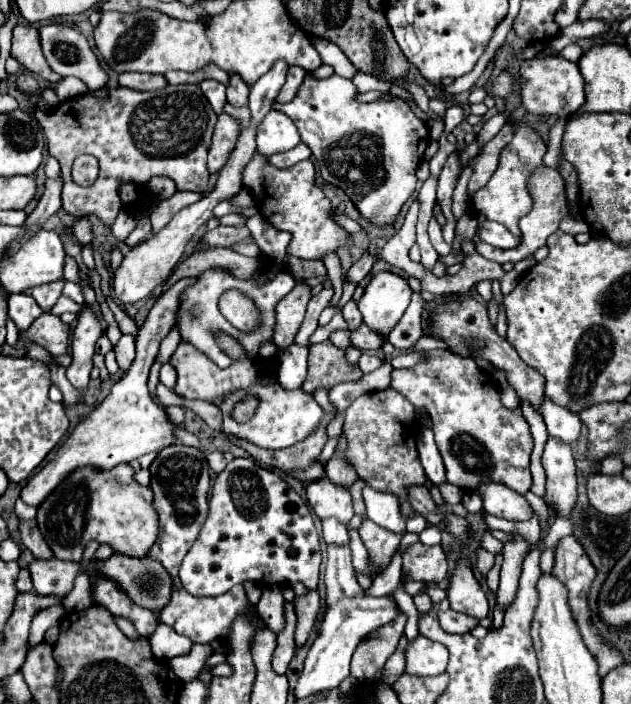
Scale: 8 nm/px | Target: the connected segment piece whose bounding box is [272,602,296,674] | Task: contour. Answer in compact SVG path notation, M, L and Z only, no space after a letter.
M284 602L286 612L286 624L284 630L276 634L276 650L272 654L272 668L278 674L284 674L292 656L294 656L294 626L296 626L296 614L292 602Z

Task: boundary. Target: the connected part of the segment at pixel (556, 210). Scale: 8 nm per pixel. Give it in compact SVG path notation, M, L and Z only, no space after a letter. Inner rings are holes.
M540 168L534 178L530 180L530 190L532 190L532 196L534 196L534 210L527 214L519 221L519 228L522 233L522 244L518 248L512 248L512 250L500 250L500 248L494 248L490 244L476 244L476 250L478 254L482 254L484 258L492 260L492 262L498 262L498 264L506 264L506 262L520 262L528 256L532 256L540 246L546 244L546 238L558 230L558 222L562 216L570 216L568 214L568 206L566 206L566 192L564 192L564 180L560 178L560 174L552 168Z

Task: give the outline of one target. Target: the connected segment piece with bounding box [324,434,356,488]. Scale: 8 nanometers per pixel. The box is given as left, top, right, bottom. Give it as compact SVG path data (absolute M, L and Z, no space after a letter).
M340 434L338 446L332 454L332 458L324 464L324 474L340 486L352 486L356 482L356 472L352 472L352 468L348 468L348 464L344 464L344 460L340 460L340 452L344 452L344 434Z

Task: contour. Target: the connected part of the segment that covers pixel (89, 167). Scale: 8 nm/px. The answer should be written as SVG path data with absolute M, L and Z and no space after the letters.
M81 155L72 165L72 179L80 186L89 186L95 182L99 173L98 160L92 155Z

